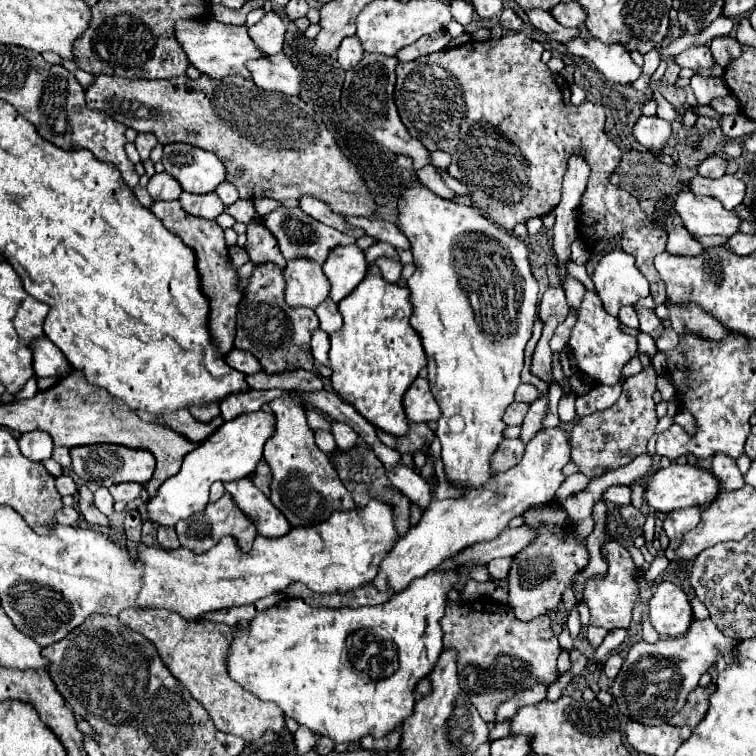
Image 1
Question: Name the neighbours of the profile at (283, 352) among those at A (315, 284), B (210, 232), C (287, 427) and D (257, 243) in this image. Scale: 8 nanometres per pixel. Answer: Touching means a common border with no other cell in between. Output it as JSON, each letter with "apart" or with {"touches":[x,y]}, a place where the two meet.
{"A":{"touches":[286,301]},"B":{"touches":[236,317]},"C":"apart","D":{"touches":[272,263]}}

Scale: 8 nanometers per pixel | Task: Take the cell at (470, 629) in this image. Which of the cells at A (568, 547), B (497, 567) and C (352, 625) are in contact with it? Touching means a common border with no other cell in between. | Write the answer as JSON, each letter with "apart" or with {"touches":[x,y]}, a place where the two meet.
{"A":{"touches":[521,619]},"B":"apart","C":{"touches":[440,625]}}

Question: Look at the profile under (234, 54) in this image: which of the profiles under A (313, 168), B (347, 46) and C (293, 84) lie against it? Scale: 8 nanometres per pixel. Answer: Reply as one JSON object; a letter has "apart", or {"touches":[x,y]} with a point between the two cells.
{"A":{"touches":[226,76]},"B":"apart","C":{"touches":[249,62]}}

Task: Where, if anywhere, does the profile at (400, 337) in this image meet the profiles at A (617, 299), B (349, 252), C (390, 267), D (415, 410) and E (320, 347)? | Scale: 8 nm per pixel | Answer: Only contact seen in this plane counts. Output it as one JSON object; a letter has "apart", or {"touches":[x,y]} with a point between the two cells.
{"A":"apart","B":{"touches":[356,286]},"C":{"touches":[382,275]},"D":{"touches":[402,401]},"E":{"touches":[328,350]}}

